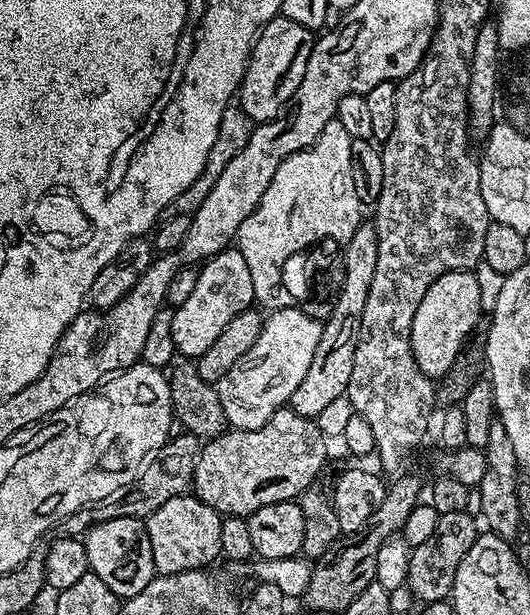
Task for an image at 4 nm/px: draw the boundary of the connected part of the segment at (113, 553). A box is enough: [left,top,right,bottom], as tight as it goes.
[84,515,156,599]

